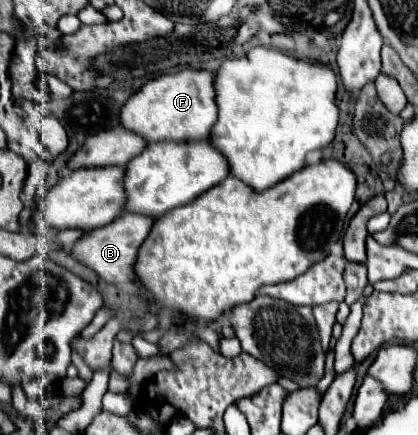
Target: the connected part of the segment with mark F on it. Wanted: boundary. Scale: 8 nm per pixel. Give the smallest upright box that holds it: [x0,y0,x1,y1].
[121,69,217,143]

